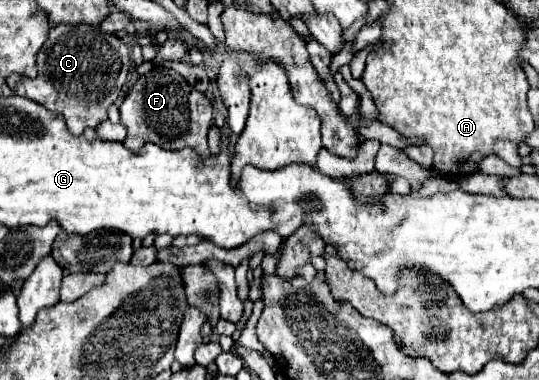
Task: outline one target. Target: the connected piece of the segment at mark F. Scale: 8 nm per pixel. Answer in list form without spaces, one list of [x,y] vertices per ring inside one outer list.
[[[156,66],[152,72],[140,76],[120,106],[120,120],[128,128],[124,146],[132,152],[138,152],[146,142],[154,142],[168,150],[188,146],[202,160],[210,156],[206,136],[212,120],[212,104],[172,68]]]

